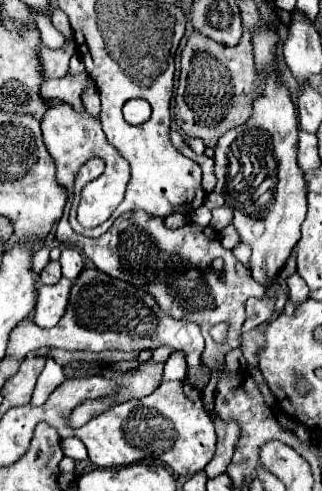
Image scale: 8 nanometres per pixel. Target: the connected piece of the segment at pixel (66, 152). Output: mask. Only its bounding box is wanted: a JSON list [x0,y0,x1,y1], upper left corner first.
[42,103,130,189]

